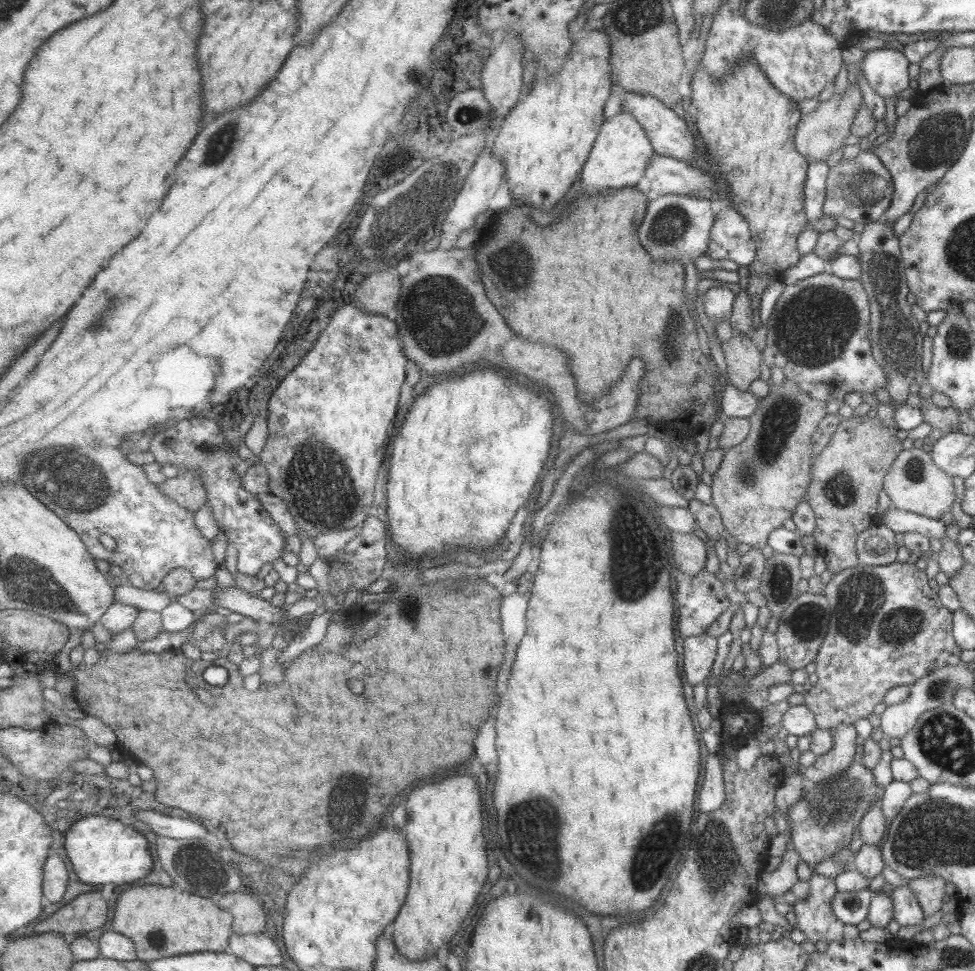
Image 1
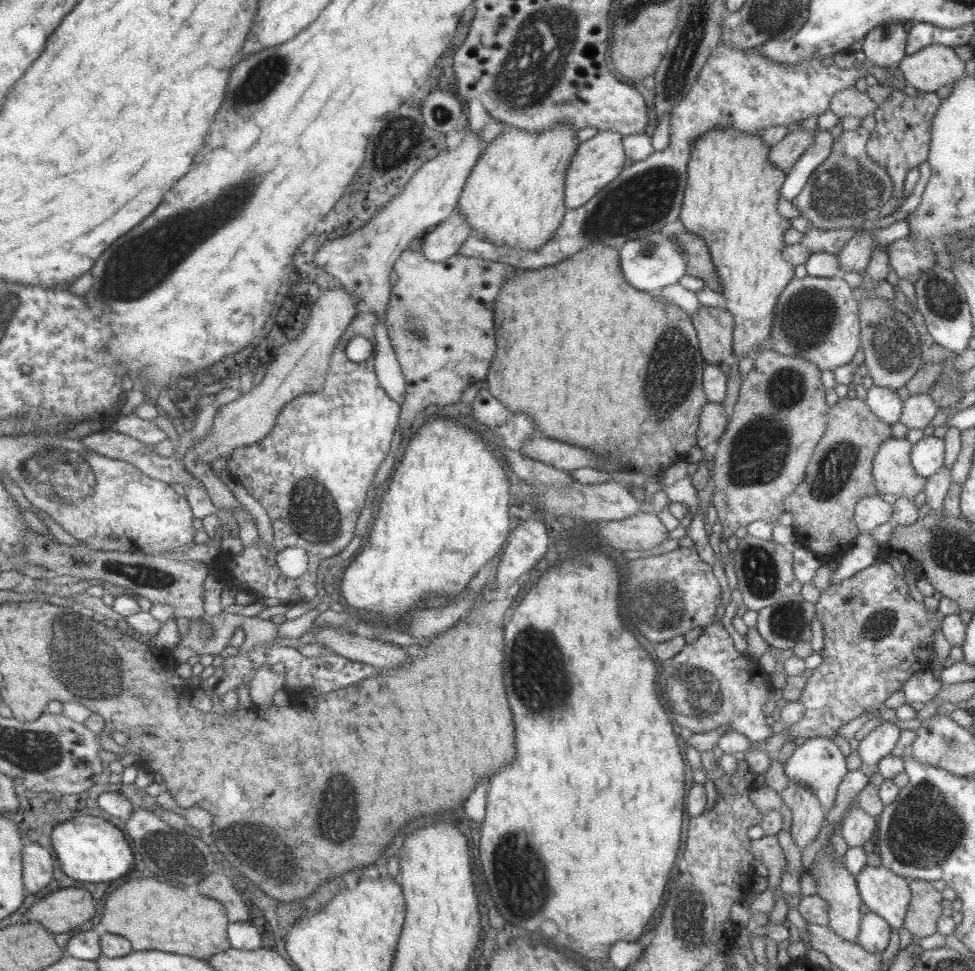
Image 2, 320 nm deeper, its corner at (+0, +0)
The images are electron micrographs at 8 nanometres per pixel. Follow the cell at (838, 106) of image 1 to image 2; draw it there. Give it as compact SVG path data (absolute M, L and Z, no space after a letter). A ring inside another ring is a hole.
M795 129L774 144L768 152L767 158L773 166L787 173L793 163L803 154L803 151L813 142L813 130Z

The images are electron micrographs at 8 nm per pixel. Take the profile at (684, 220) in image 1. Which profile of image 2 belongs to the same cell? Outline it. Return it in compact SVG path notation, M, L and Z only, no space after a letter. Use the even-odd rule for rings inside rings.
M657 231L643 239L624 242L621 248L618 248L619 266L629 286L635 290L654 293L679 282L683 274L686 274L686 262L680 248L672 239L673 235L667 236Z

